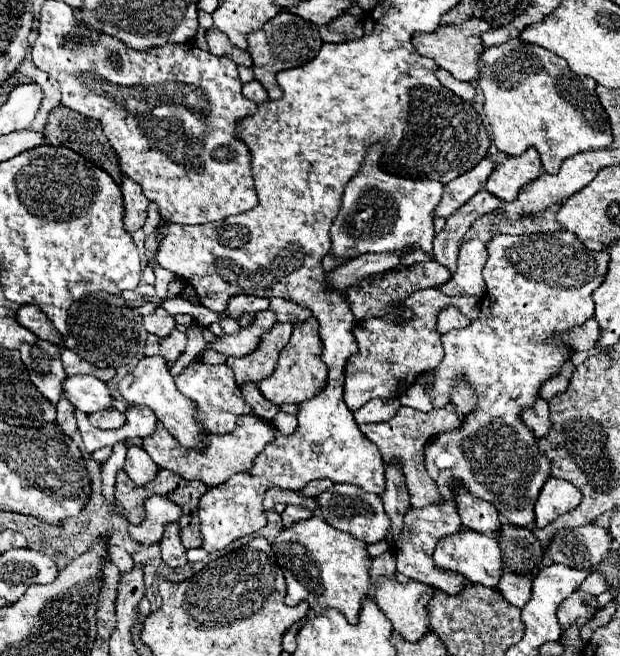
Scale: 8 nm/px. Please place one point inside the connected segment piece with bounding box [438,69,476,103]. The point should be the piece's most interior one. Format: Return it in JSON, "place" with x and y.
{"place":[465,91]}

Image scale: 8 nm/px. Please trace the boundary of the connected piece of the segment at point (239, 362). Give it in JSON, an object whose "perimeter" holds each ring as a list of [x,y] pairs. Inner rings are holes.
{"perimeter":[[[276,323],[272,327],[272,331],[264,333],[264,339],[260,339],[260,343],[252,355],[244,355],[240,359],[224,359],[224,355],[216,355],[214,351],[208,351],[208,347],[214,343],[216,337],[210,333],[208,327],[204,327],[206,347],[200,353],[200,361],[228,365],[236,375],[236,383],[246,383],[246,381],[258,383],[276,369],[278,355],[288,345],[292,329],[294,329],[294,325],[290,325],[290,323]]]}

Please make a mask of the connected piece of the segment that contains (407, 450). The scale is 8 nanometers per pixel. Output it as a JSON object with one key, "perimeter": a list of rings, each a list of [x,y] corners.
{"perimeter":[[[448,403],[446,407],[434,409],[434,411],[430,411],[430,413],[420,413],[420,411],[410,409],[410,407],[400,407],[398,413],[396,413],[390,421],[362,425],[360,431],[362,431],[372,443],[378,445],[378,449],[380,449],[384,461],[400,459],[400,465],[402,465],[402,469],[404,469],[406,487],[408,487],[408,493],[410,493],[410,503],[412,503],[412,507],[426,507],[426,505],[438,503],[438,501],[440,501],[440,493],[438,493],[436,483],[428,477],[428,473],[426,473],[426,469],[424,469],[424,443],[428,443],[428,439],[434,437],[434,435],[438,435],[440,431],[448,431],[448,429],[454,429],[454,427],[458,427],[458,425],[460,425],[458,415],[456,415],[452,403]]]}

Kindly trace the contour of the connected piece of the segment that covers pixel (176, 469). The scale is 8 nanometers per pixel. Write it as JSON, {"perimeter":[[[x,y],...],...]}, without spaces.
{"perimeter":[[[240,415],[234,431],[224,433],[224,435],[208,435],[204,449],[190,449],[190,447],[180,445],[166,431],[166,427],[158,427],[154,435],[150,435],[150,437],[146,437],[142,441],[142,447],[146,449],[146,453],[152,457],[152,461],[158,467],[168,469],[172,473],[178,473],[184,479],[198,479],[206,487],[214,487],[214,485],[220,485],[220,483],[228,481],[232,475],[236,475],[240,471],[248,471],[252,467],[256,455],[262,453],[262,449],[272,439],[274,439],[272,429],[260,417],[256,417],[256,415]]]}

